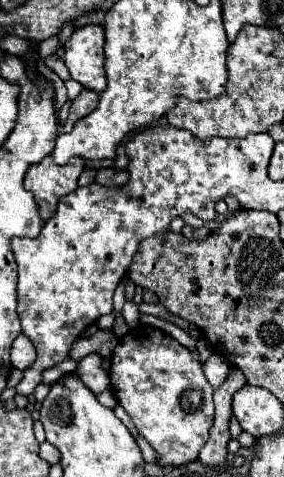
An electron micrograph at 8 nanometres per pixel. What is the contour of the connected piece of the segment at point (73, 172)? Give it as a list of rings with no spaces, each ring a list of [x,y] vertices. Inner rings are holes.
[[[47,157],[41,163],[29,167],[23,185],[33,194],[43,221],[55,215],[61,197],[73,193],[79,187],[77,179],[83,171],[83,165],[85,163],[81,157],[75,157],[61,167],[55,165],[51,157]]]

